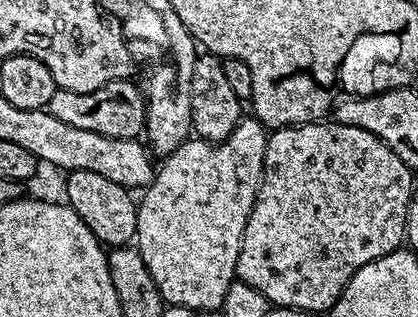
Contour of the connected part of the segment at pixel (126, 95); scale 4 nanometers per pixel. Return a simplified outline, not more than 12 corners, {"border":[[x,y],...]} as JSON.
{"border":[[132,78],[91,93],[57,90],[48,110],[63,125],[135,139],[145,96]]}

